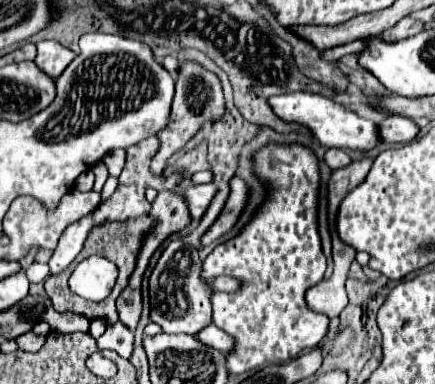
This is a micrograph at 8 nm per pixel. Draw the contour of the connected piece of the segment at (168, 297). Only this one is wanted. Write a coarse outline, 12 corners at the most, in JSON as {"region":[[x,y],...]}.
{"region":[[168,241],[148,279],[150,321],[196,335],[212,323],[194,245]]}

